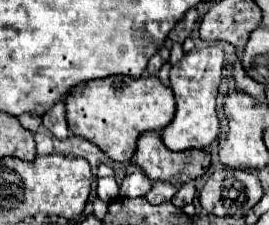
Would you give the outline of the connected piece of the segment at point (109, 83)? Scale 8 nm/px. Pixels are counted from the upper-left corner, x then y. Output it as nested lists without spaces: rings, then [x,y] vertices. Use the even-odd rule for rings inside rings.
[[[113,75],[81,83],[65,95],[67,123],[73,135],[95,143],[113,161],[131,161],[135,155],[135,143],[145,131],[163,131],[175,115],[175,97],[157,77],[127,77]]]

